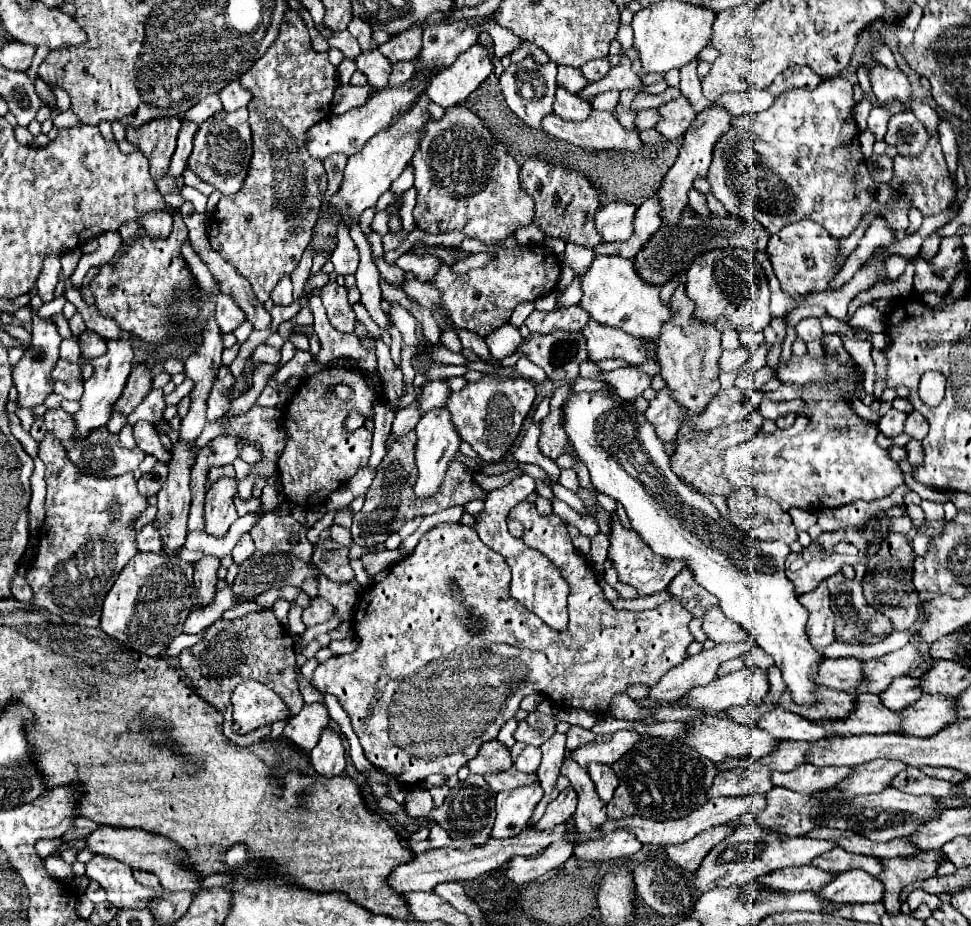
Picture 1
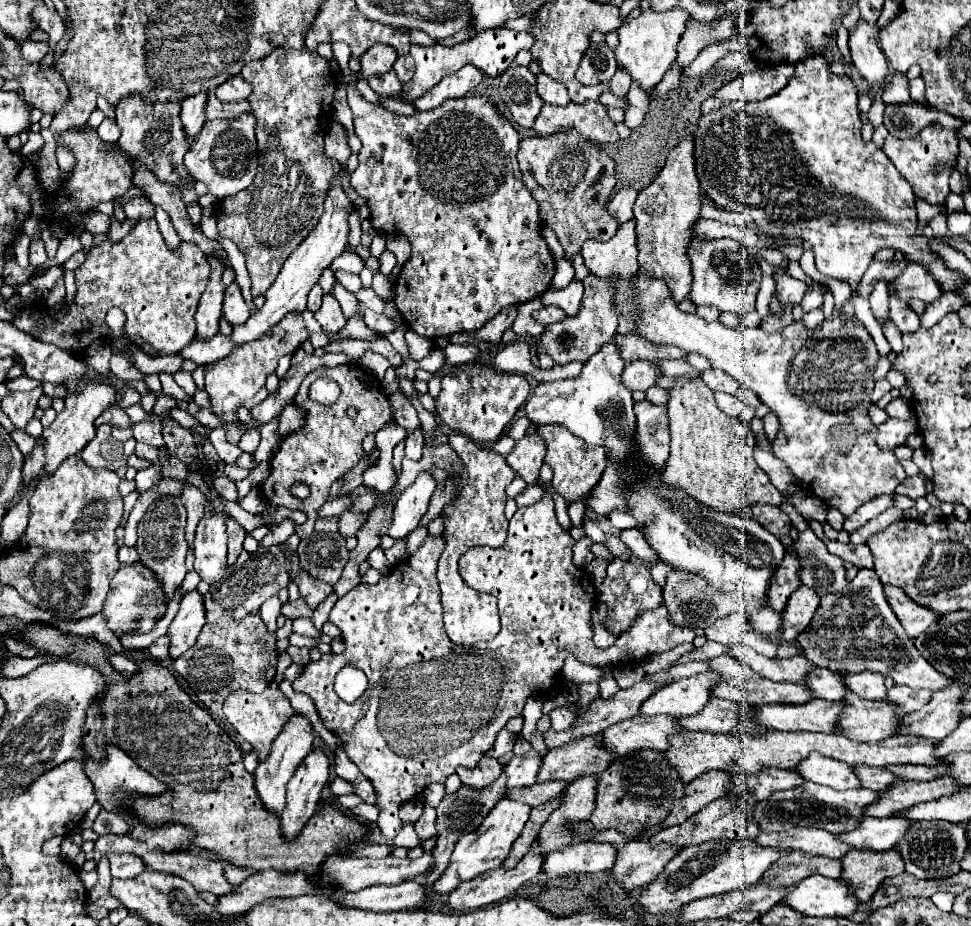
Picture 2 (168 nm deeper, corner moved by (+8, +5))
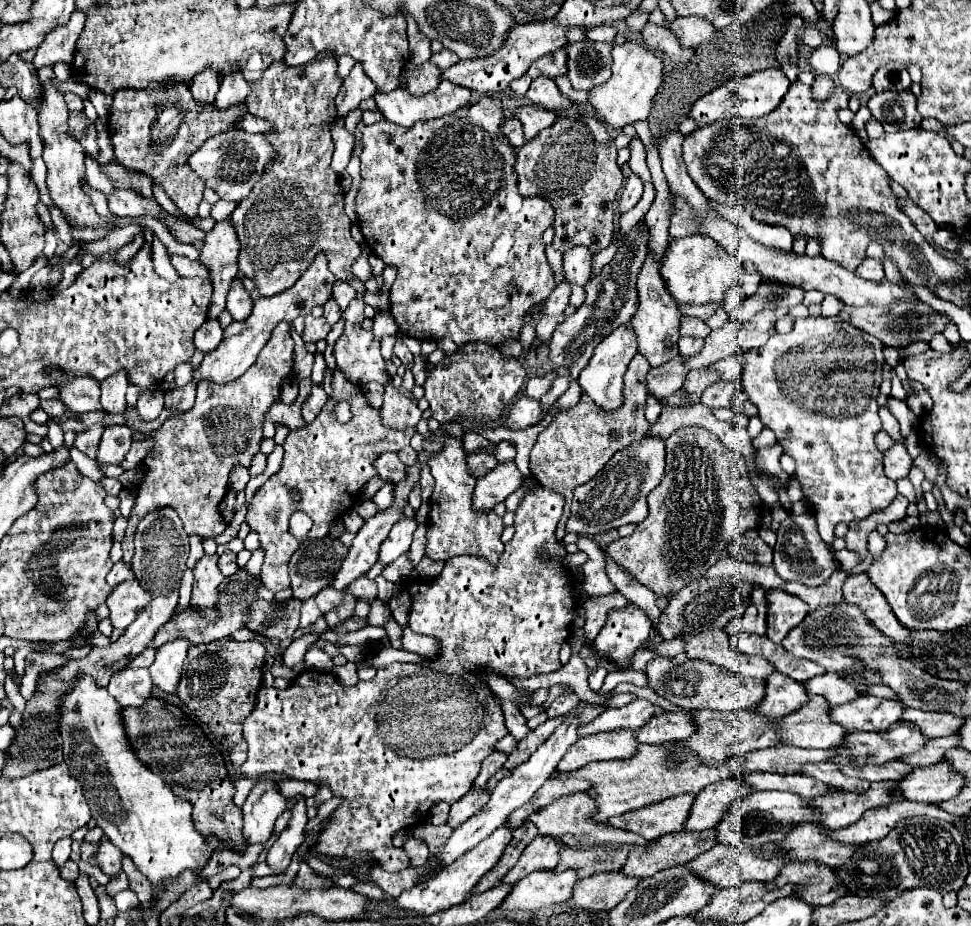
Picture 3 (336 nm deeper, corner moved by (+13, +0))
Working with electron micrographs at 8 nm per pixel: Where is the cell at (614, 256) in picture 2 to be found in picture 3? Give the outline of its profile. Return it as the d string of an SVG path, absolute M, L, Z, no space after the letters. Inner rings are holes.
M571 247L563 253L563 273L569 283L585 285L591 277L591 259L593 253L587 247Z

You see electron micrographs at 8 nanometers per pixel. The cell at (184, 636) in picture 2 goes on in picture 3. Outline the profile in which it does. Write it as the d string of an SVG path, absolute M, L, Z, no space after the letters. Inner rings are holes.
M175 639L173 643L167 643L157 649L155 663L149 667L153 685L163 691L165 695L175 695L177 685L181 679L181 667L187 655L187 641L185 639Z

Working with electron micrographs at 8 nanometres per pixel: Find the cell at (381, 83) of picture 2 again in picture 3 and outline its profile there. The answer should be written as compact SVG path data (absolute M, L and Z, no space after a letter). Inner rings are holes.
M443 81L437 91L427 95L411 95L407 89L395 89L391 93L377 93L375 101L383 117L401 127L413 127L417 121L439 119L455 113L469 103L471 91L461 85Z

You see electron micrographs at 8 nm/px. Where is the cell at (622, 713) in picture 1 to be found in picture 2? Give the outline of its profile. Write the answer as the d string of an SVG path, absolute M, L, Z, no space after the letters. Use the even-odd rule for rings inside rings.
M604 668L604 678L600 680L600 696L602 698L610 698L612 694L616 694L620 688L618 688L618 684L614 682L614 678L612 678L612 670L610 668Z

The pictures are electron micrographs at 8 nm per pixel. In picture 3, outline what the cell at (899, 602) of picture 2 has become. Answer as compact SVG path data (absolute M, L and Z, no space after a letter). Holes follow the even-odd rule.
M865 573L847 577L847 581L843 585L843 599L849 605L859 607L863 611L865 619L877 631L881 631L885 637L889 637L893 643L901 643L911 633L895 619L887 599L883 599L883 593L879 593L879 589L867 579Z

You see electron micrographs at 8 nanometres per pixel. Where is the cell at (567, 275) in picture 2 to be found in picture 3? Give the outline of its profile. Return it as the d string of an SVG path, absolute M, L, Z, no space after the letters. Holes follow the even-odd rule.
M549 245L549 247L547 247L547 259L549 259L551 269L555 271L555 281L557 281L557 283L565 281L565 277L563 277L563 267L561 267L561 253L559 253L559 251L555 251L555 249L553 249L553 245Z

